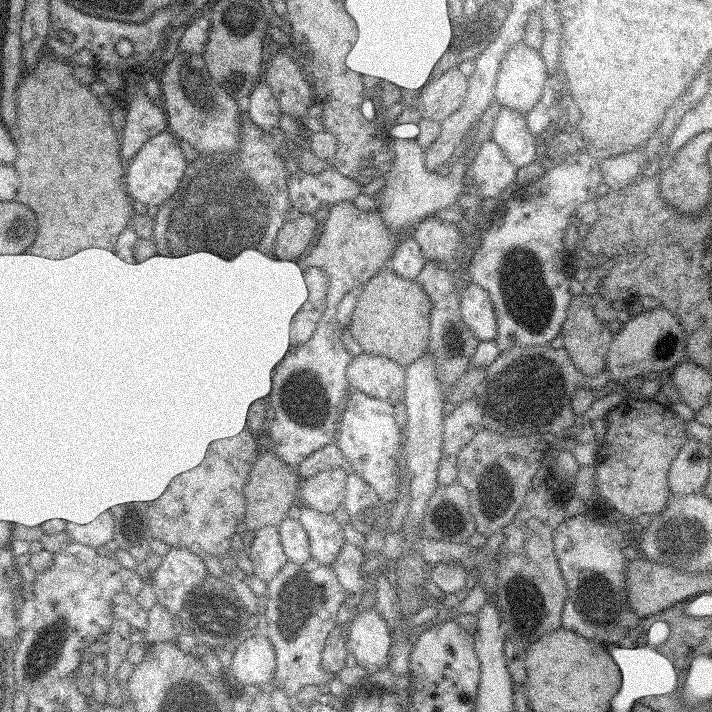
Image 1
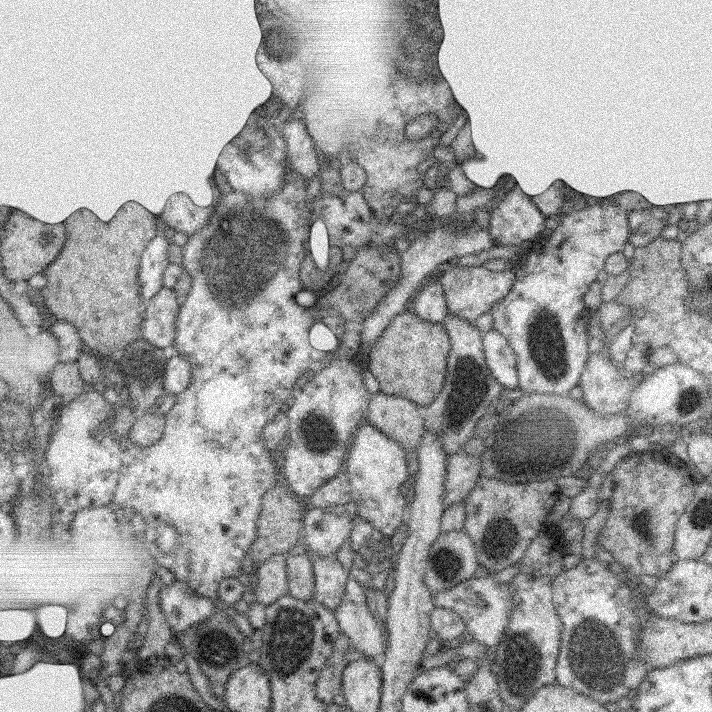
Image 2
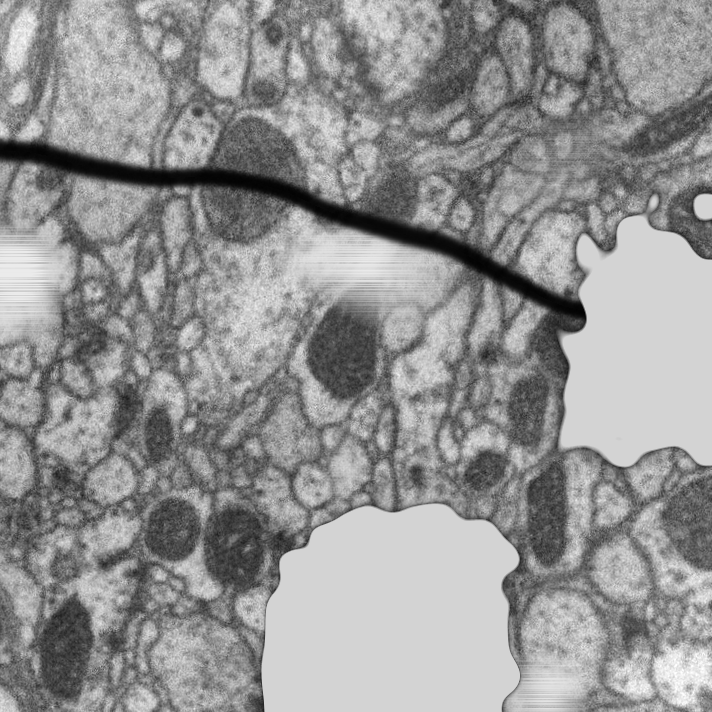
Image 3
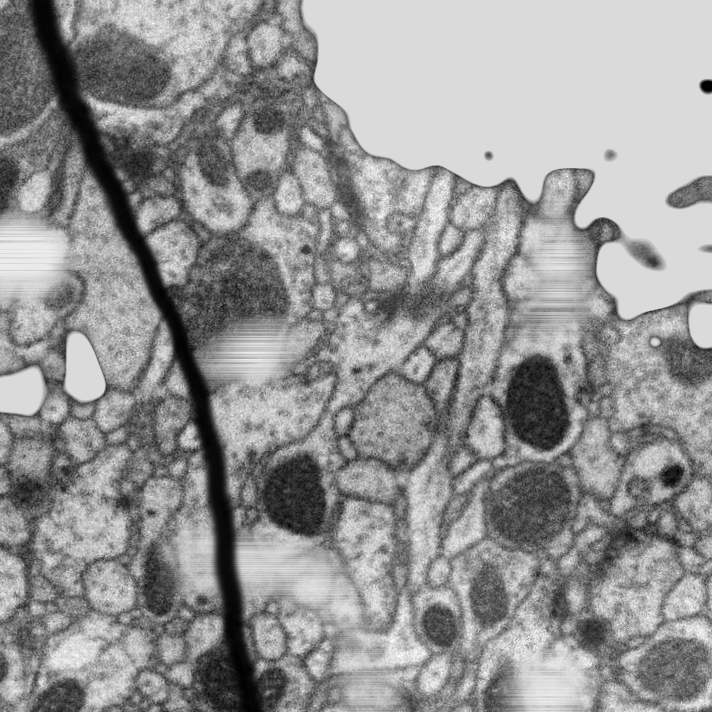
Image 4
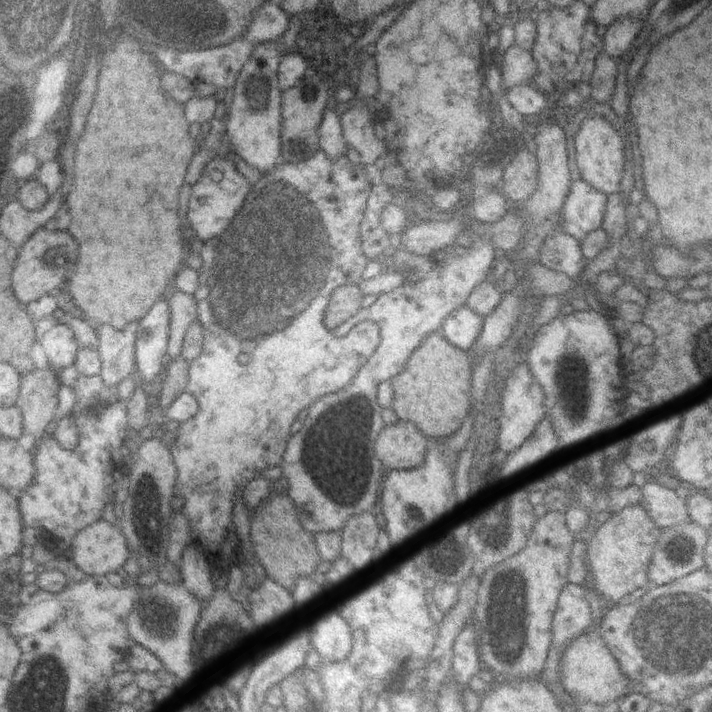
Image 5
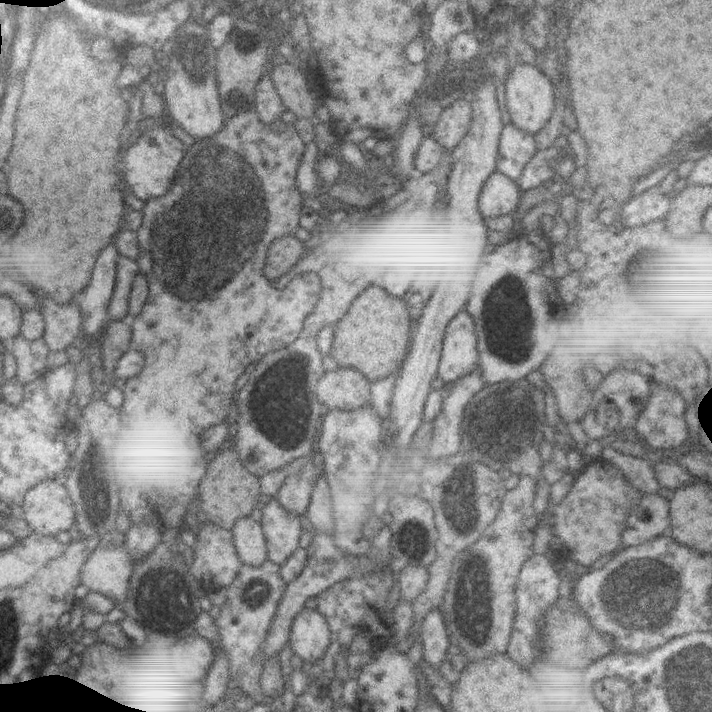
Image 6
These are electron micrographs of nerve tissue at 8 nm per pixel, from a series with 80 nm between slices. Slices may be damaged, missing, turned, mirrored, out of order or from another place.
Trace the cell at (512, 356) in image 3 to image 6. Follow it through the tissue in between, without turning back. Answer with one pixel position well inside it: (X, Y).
(448, 423)

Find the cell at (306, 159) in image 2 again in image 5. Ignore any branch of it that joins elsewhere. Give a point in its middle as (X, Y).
(331, 139)

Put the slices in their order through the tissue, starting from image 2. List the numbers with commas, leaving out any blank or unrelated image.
2, 1, 4, 6, 5, 3

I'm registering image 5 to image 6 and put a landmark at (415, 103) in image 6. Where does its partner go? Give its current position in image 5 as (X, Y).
(479, 157)

